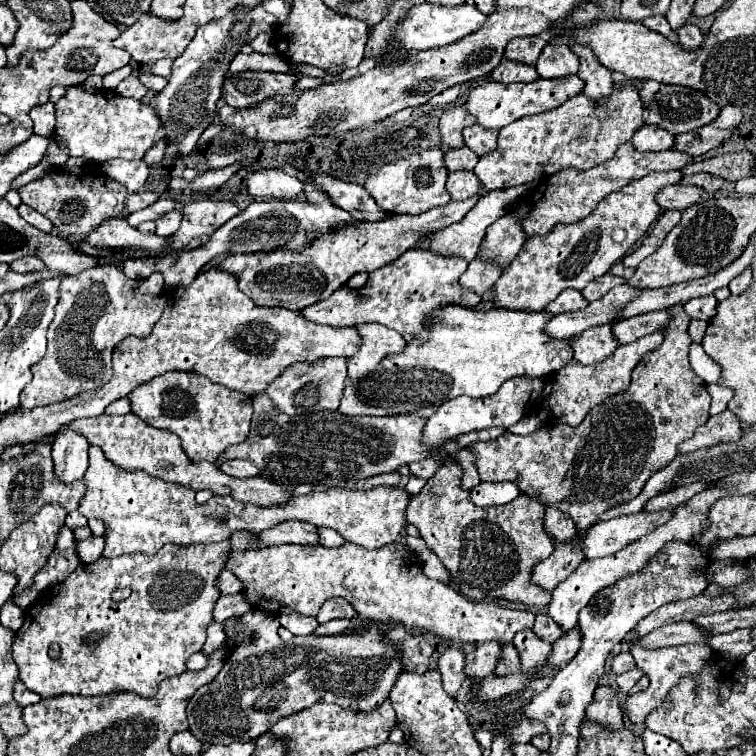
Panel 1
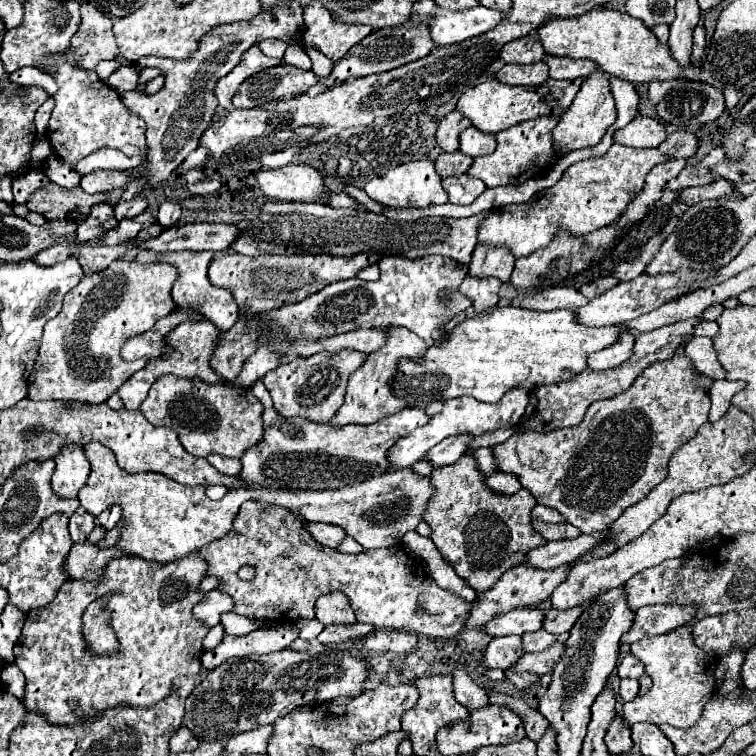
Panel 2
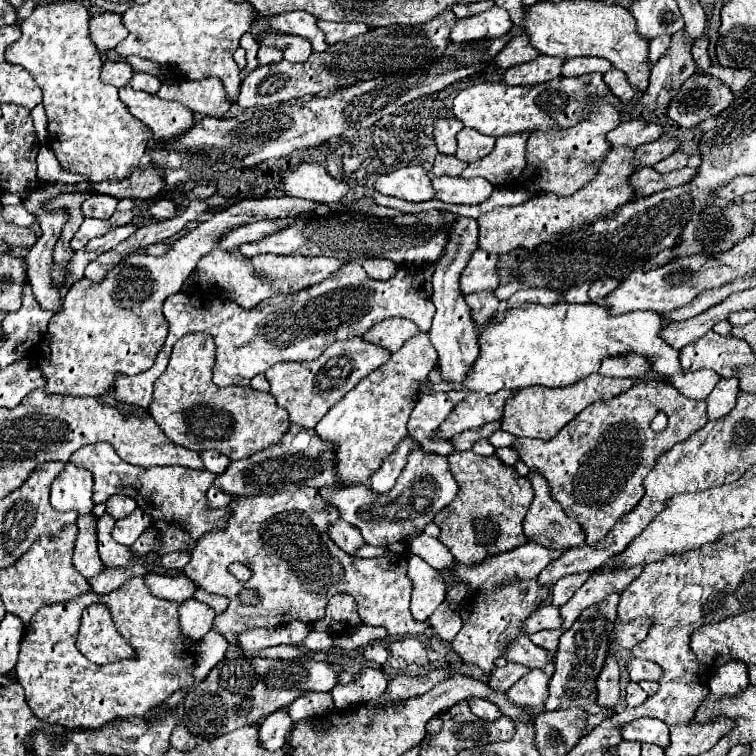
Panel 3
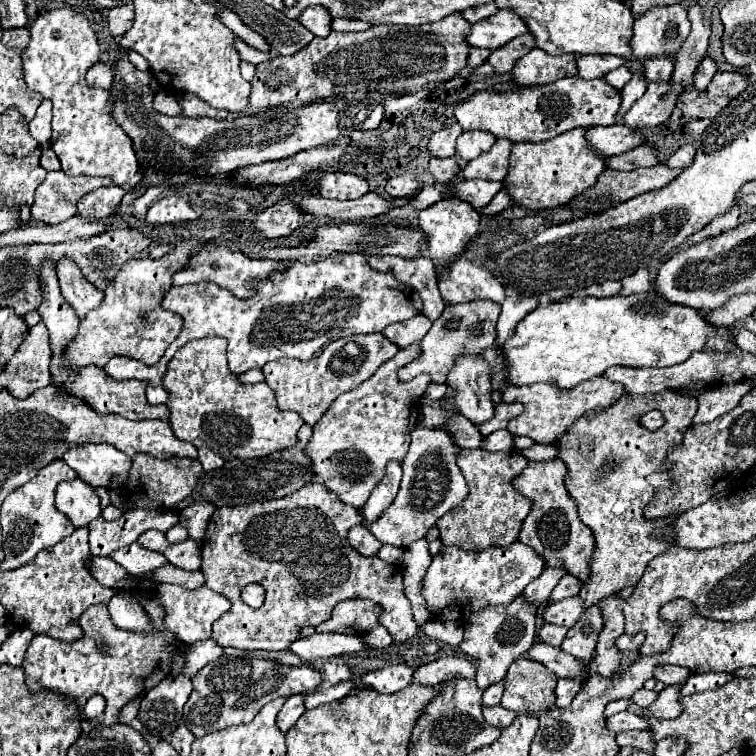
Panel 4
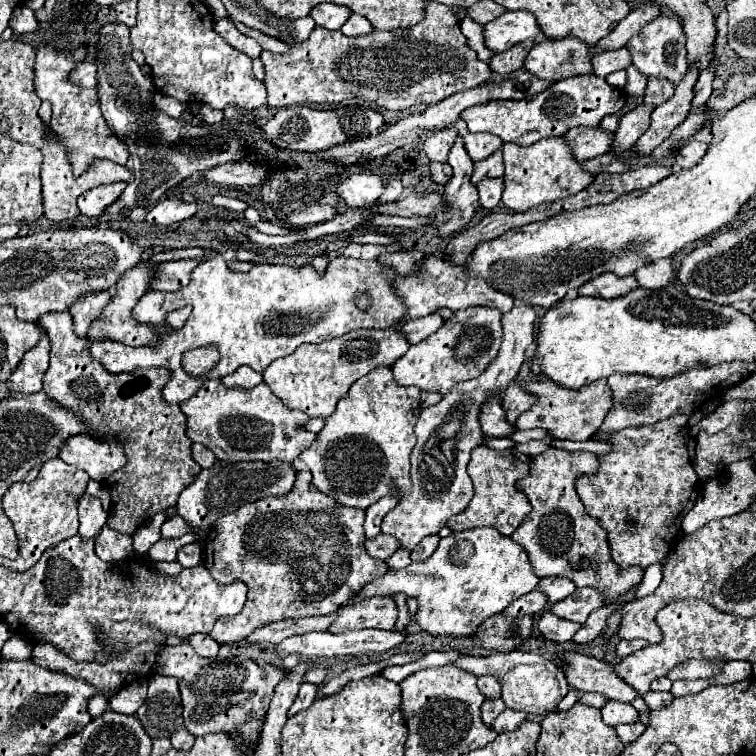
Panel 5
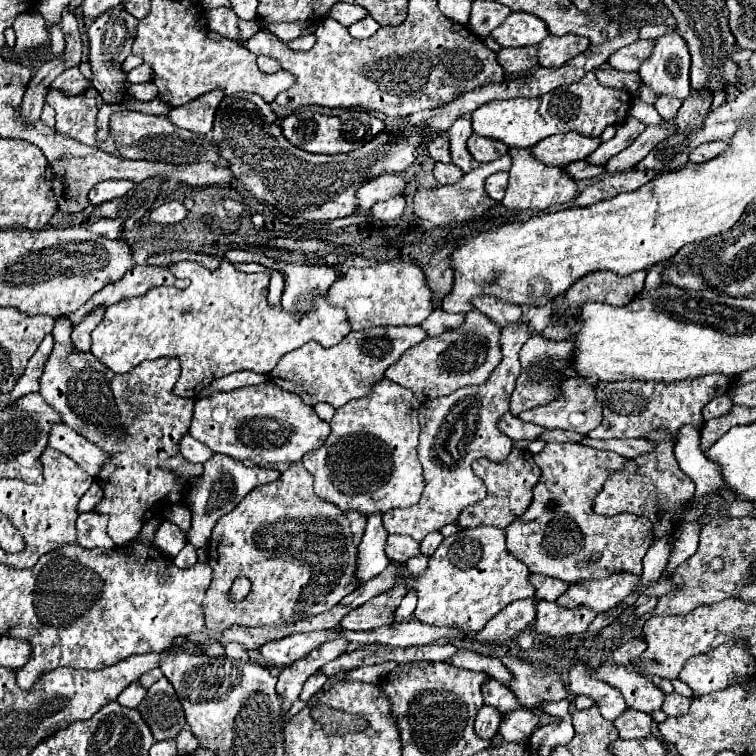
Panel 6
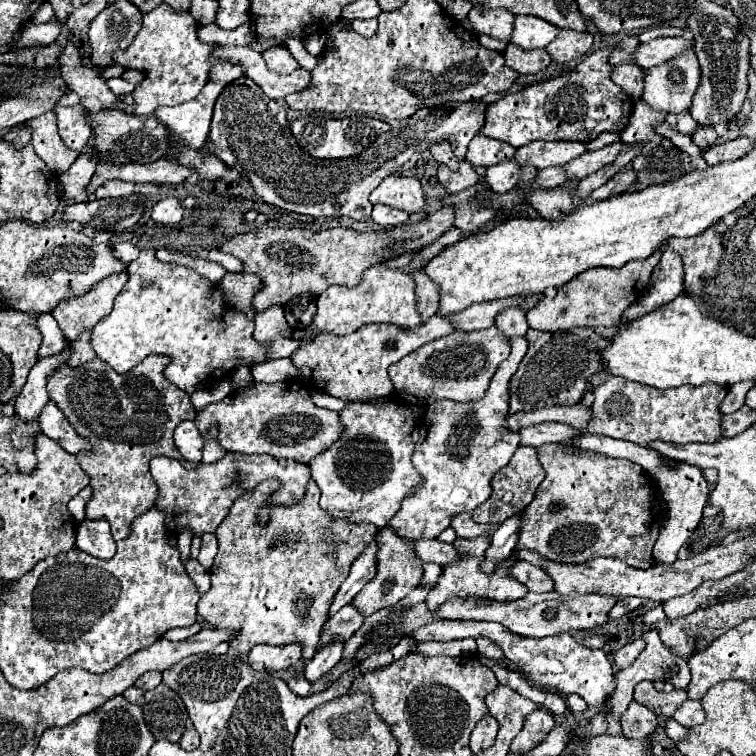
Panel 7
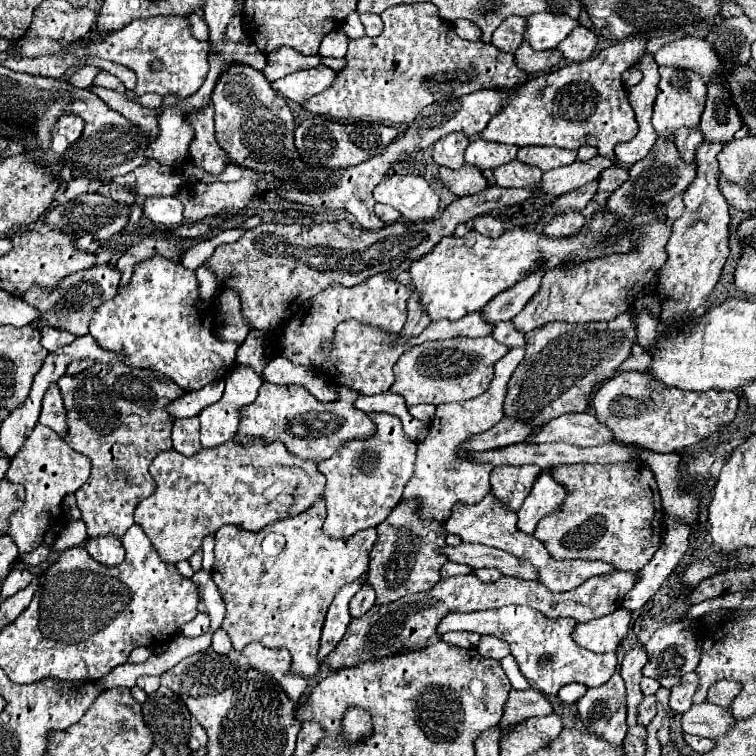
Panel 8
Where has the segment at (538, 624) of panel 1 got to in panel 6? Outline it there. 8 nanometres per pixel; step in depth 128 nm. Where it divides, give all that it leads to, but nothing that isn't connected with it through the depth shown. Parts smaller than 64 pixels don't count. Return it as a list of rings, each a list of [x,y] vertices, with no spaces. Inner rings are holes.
[[[648,432],[648,436],[644,438],[652,440],[656,448],[652,452],[646,452],[644,456],[626,460],[624,468],[620,472],[614,472],[604,482],[604,488],[598,492],[598,496],[592,498],[592,510],[606,516],[620,512],[636,512],[640,516],[646,516],[652,522],[654,540],[658,540],[678,530],[680,508],[684,508],[684,504],[688,504],[688,500],[692,498],[694,482],[678,468],[678,462],[674,458],[674,442],[668,440],[664,432]]]

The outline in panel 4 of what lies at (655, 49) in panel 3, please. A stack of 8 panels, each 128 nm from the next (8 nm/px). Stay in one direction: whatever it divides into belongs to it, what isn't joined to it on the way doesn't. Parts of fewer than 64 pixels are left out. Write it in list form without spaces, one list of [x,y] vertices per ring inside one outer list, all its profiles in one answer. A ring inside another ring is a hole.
[[[654,56],[652,60],[644,62],[644,70],[646,70],[646,80],[668,80],[672,76],[674,64],[670,56]]]

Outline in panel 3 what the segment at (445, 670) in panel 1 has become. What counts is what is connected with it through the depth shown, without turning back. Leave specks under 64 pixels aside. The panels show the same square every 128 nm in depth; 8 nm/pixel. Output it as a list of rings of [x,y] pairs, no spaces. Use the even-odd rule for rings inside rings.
[[[466,698],[468,700],[468,706],[472,708],[472,712],[476,714],[476,716],[480,716],[482,720],[488,720],[488,722],[492,722],[492,720],[496,720],[498,716],[502,716],[500,714],[500,710],[492,704],[492,702],[488,702],[488,700],[484,700],[484,698]]]

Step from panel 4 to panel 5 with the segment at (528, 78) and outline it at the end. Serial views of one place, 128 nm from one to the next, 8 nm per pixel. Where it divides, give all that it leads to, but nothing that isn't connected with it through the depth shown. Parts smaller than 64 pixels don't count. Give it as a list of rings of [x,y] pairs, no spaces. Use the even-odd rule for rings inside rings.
[[[546,38],[528,52],[524,68],[532,72],[536,78],[554,82],[592,72],[592,64],[588,60],[588,46],[584,42],[574,38]]]

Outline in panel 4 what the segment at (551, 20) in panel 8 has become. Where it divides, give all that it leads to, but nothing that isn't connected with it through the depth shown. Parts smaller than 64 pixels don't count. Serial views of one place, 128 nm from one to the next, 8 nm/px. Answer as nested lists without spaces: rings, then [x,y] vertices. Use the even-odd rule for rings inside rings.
[[[498,10],[496,14],[472,24],[466,42],[476,48],[496,50],[508,40],[526,32],[528,28],[524,26],[524,20],[518,14],[514,14],[512,10]]]

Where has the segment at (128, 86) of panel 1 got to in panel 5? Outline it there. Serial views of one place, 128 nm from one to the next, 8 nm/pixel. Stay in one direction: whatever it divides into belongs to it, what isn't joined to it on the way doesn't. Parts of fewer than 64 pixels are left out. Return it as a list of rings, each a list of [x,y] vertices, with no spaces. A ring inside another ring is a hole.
[[[82,62],[78,64],[76,72],[70,74],[70,80],[82,88],[96,88],[98,86],[96,74],[98,74],[98,68],[94,62]]]

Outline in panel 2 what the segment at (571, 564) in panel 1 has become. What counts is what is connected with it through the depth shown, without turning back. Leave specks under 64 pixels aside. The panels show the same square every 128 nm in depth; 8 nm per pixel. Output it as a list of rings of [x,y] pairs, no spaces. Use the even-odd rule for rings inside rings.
[[[520,564],[508,572],[502,574],[502,578],[494,584],[492,590],[488,592],[482,592],[482,594],[476,594],[476,600],[472,604],[472,612],[470,612],[470,618],[466,622],[466,628],[460,636],[460,648],[464,652],[472,652],[472,650],[484,650],[486,644],[492,640],[490,636],[486,636],[480,626],[484,626],[492,616],[500,614],[500,612],[508,612],[508,610],[514,610],[518,606],[538,606],[542,604],[544,600],[550,598],[550,592],[562,584],[566,578],[568,578],[568,572],[572,568],[562,566],[562,568],[550,568],[550,570],[542,570],[542,568],[532,568],[530,564]]]

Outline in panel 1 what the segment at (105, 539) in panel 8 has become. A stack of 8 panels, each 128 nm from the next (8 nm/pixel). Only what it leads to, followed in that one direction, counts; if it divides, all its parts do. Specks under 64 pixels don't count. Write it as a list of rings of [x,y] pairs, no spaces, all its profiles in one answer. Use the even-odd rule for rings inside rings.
[[[64,428],[56,434],[52,444],[52,460],[54,460],[54,472],[64,482],[74,482],[84,476],[88,468],[88,440],[72,430]]]

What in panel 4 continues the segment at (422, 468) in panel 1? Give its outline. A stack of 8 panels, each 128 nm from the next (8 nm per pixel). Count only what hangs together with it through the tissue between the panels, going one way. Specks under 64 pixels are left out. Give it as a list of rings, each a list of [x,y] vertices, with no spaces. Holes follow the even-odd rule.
[[[500,402],[500,404],[496,406],[496,414],[492,416],[492,420],[488,420],[488,422],[484,422],[484,424],[478,424],[478,432],[486,438],[486,436],[490,436],[490,434],[496,432],[496,430],[506,428],[506,424],[508,424],[512,418],[516,418],[522,410],[524,410],[522,404],[506,404],[506,402]]]

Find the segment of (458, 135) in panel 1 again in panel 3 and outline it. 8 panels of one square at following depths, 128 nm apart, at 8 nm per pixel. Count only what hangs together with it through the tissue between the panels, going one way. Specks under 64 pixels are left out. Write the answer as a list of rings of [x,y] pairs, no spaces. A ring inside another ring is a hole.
[[[454,116],[438,120],[438,124],[434,128],[434,140],[436,140],[436,146],[442,154],[454,154],[456,152],[456,134],[462,128],[464,126]]]

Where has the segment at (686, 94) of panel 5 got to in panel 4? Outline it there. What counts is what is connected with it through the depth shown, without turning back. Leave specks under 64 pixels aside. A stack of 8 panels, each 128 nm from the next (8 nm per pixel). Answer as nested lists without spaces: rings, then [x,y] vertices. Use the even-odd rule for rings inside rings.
[[[686,2],[686,4],[688,4],[686,12],[692,24],[692,30],[684,40],[684,44],[680,46],[680,52],[676,52],[676,64],[672,74],[672,80],[676,80],[678,84],[684,84],[684,88],[688,88],[694,82],[694,72],[706,54],[708,36],[710,36],[710,30],[702,22],[700,4],[698,2]]]

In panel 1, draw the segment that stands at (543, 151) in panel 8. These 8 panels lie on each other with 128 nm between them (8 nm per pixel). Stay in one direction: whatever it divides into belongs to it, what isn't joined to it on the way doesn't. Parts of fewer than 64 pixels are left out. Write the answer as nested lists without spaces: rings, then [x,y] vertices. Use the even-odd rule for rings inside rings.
[[[642,126],[634,136],[632,144],[640,152],[662,152],[674,146],[674,136],[658,126]]]

